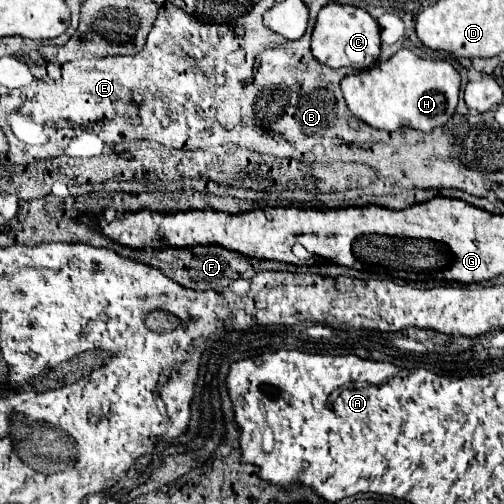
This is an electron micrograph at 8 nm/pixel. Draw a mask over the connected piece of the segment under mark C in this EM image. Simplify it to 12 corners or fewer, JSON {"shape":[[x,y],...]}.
{"shape":[[362,8],[318,12],[312,54],[364,69],[380,56],[380,26]]}

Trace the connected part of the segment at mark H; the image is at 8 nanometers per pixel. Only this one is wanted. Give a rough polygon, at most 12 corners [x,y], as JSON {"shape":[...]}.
{"shape":[[398,50],[340,82],[372,128],[432,132],[460,74]]}

